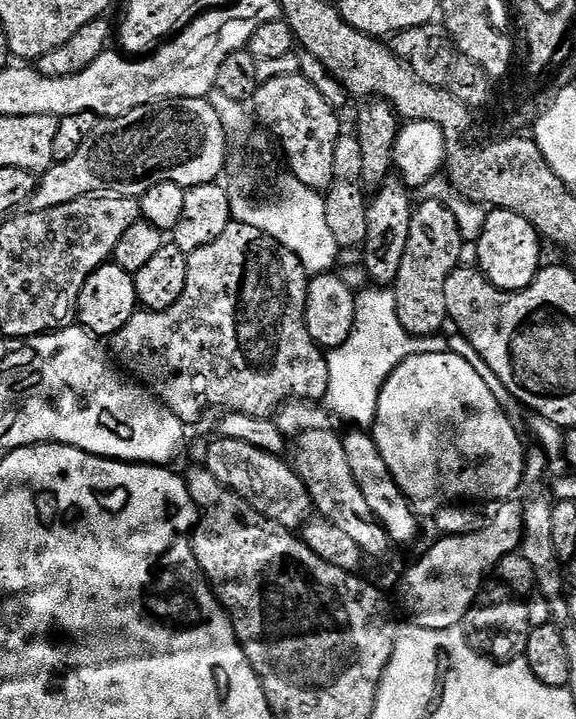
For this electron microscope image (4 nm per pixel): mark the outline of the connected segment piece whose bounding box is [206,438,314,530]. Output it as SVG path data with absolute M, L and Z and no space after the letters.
M213 439L208 445L206 471L214 474L232 492L237 492L248 505L266 518L293 530L303 529L314 509L307 486L299 478L296 469L279 455L258 450L241 440Z

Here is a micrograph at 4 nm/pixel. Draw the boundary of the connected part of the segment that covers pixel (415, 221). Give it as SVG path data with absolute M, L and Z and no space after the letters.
M428 200L413 209L409 224L409 238L399 266L397 278L392 286L397 303L397 316L405 329L412 320L447 321L444 281L459 265L464 241L458 228L457 215L436 201Z

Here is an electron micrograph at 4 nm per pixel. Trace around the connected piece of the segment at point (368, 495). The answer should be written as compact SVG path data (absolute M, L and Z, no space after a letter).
M352 431L354 432L343 437L343 446L350 471L359 484L369 513L377 520L377 523L383 525L391 543L408 544L414 541L418 534L418 522L412 512L413 507L390 474L376 441L363 431Z

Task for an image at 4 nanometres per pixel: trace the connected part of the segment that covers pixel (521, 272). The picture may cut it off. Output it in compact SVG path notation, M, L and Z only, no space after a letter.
M505 208L492 210L485 220L485 226L475 241L476 256L480 259L479 271L483 272L495 288L506 292L518 292L528 287L541 267L541 237L536 228L526 218L514 214Z

